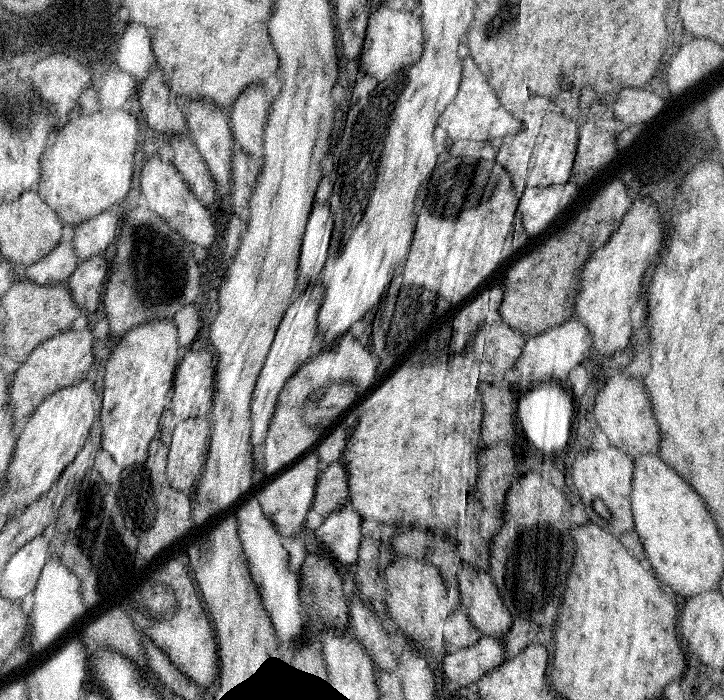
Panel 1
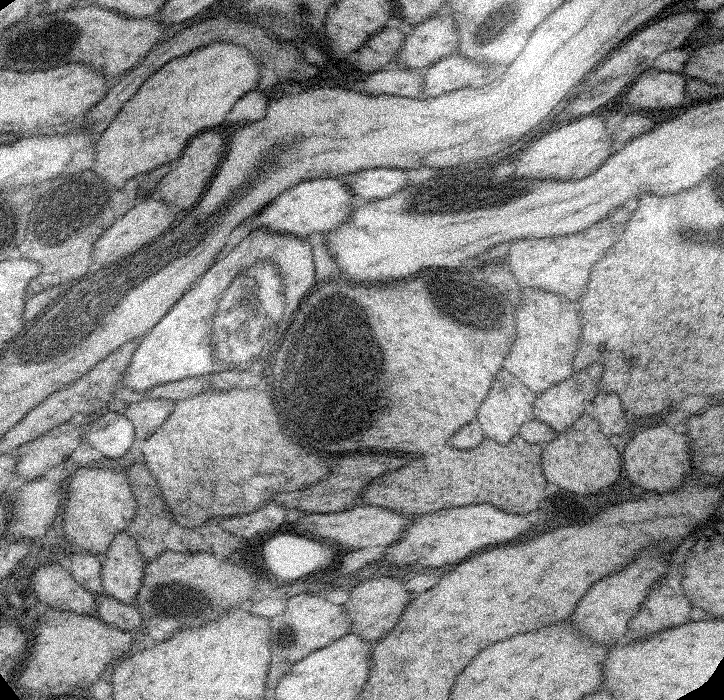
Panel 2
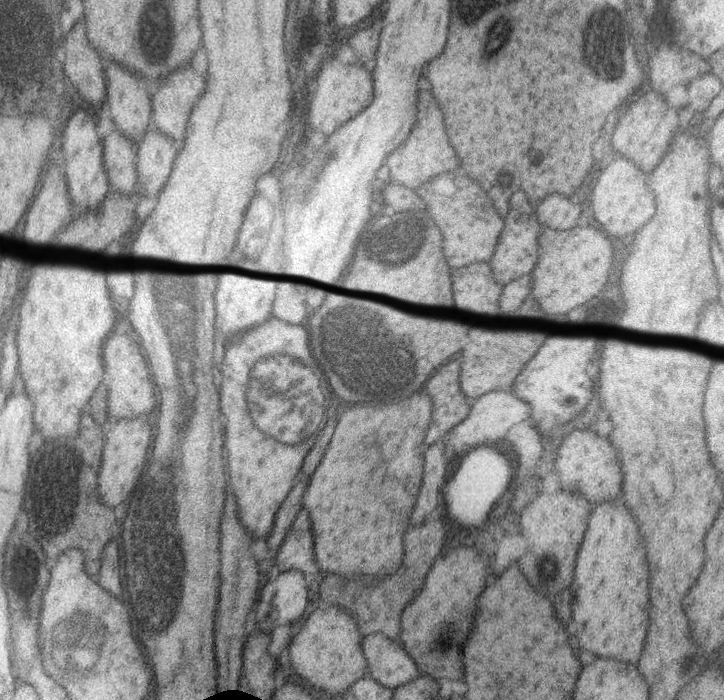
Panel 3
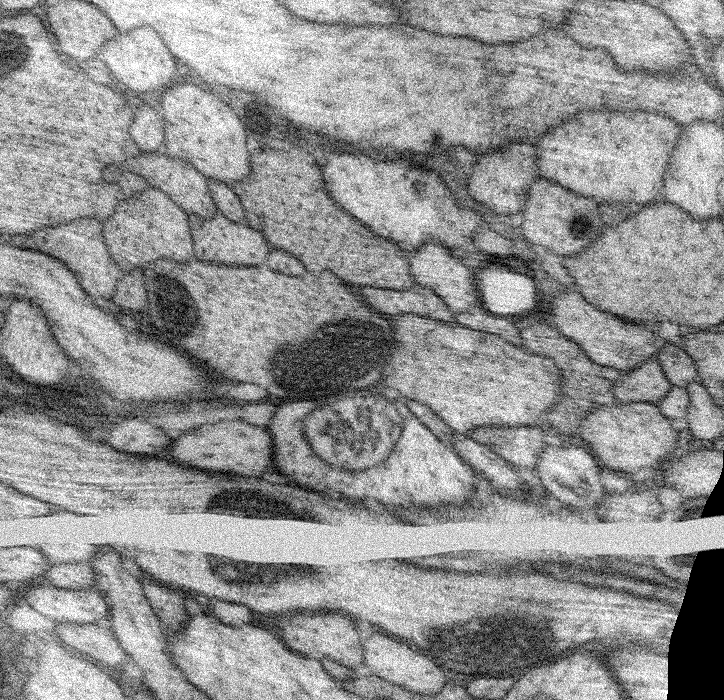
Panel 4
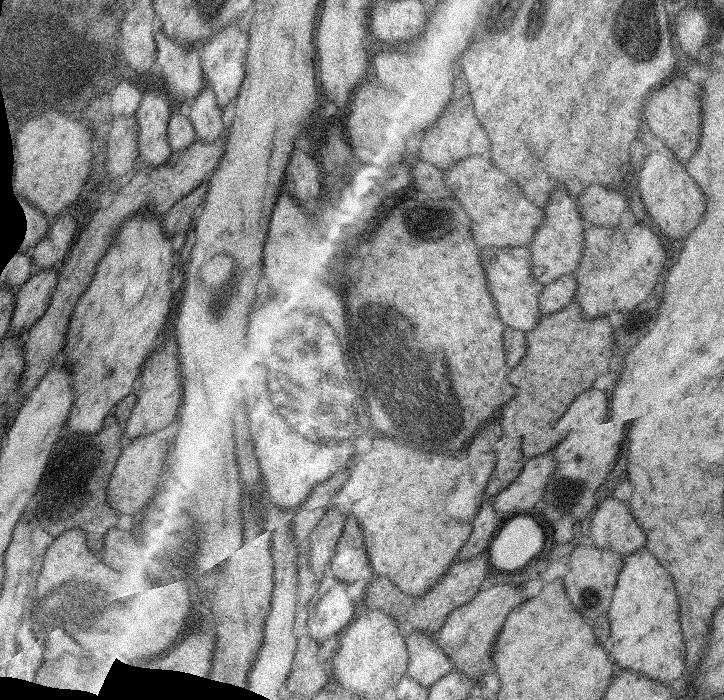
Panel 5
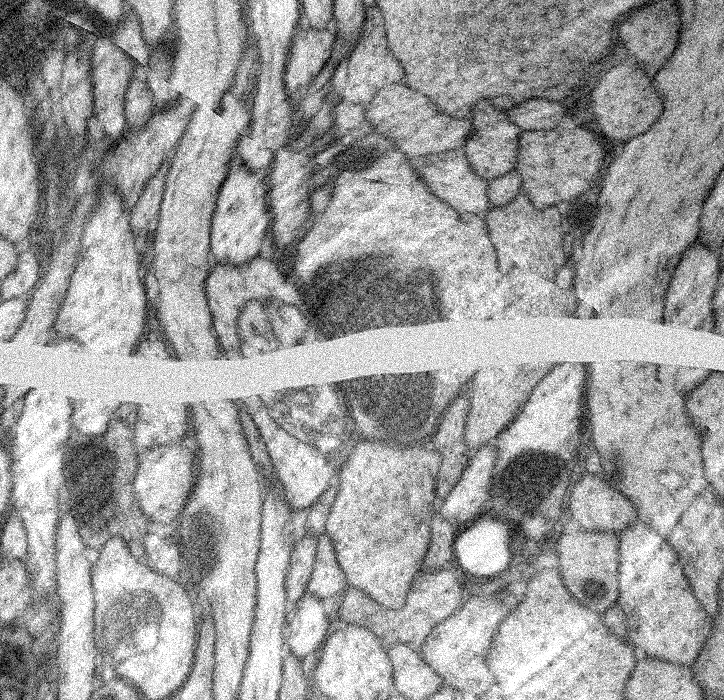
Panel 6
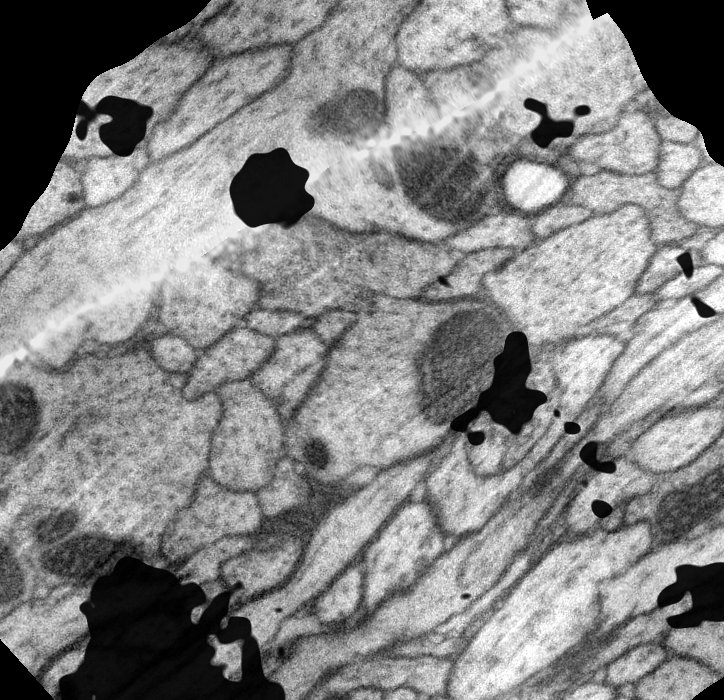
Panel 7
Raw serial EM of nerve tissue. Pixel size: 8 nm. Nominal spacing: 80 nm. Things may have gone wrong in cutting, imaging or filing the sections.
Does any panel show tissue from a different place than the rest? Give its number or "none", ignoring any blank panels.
none

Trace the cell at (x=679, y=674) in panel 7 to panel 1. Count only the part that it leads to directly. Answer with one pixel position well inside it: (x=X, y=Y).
(x=35, y=313)

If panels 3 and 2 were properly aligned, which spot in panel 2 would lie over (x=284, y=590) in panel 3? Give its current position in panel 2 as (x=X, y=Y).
(x=111, y=434)

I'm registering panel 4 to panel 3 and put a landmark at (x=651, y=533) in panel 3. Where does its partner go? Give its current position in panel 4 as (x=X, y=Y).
(x=564, y=101)

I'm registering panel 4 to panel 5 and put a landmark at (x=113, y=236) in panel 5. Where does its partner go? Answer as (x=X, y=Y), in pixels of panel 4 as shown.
(x=166, y=664)

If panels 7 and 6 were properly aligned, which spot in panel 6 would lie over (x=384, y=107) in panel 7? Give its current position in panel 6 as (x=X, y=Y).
(x=611, y=488)

